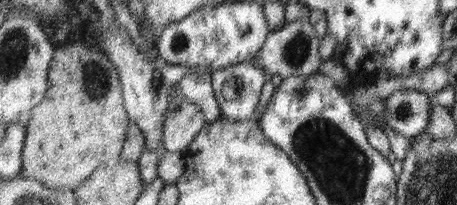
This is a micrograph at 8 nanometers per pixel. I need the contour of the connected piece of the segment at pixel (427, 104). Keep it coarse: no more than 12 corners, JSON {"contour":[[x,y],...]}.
{"contour":[[399,90],[386,122],[403,136],[427,132],[434,96]]}

